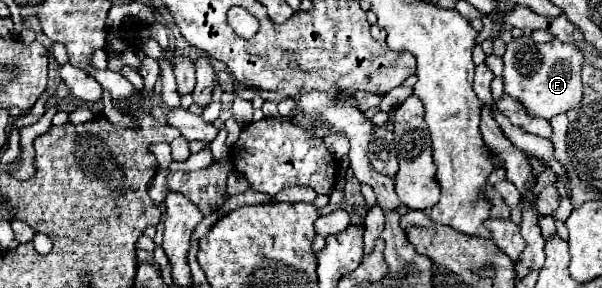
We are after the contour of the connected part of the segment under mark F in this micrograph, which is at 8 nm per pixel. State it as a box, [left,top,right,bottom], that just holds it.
[502,35,584,119]

